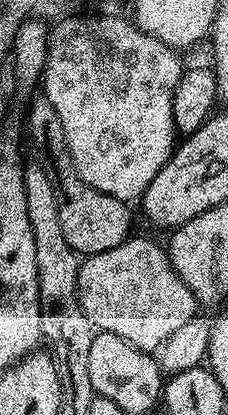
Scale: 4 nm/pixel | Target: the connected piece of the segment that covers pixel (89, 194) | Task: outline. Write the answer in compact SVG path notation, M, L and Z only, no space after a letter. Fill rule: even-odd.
M45 94L30 104L30 113L26 116L25 131L28 140L34 143L37 163L48 176L48 182L58 195L58 213L60 214L60 230L64 230L64 238L68 238L68 246L85 258L92 254L100 254L104 250L112 250L112 246L120 246L132 235L130 229L131 205L125 200L117 200L84 182L80 174L76 174L76 166L72 162L72 154L68 150L68 138L64 138L64 126L56 115L52 102L48 102Z

